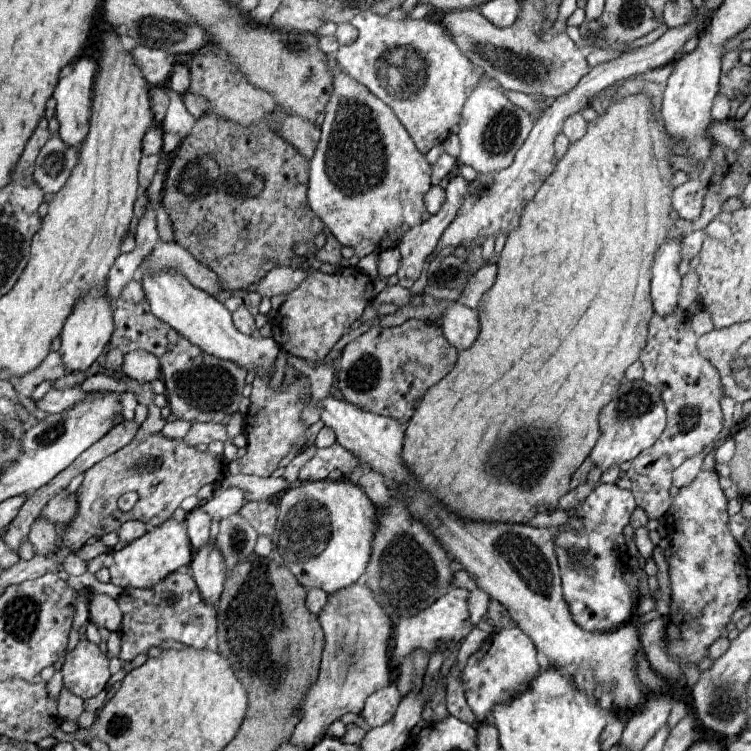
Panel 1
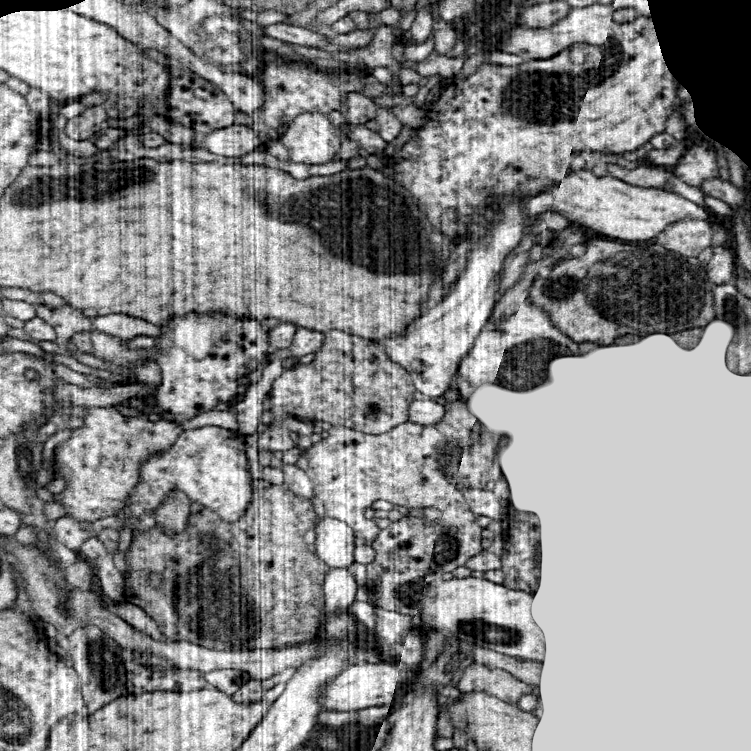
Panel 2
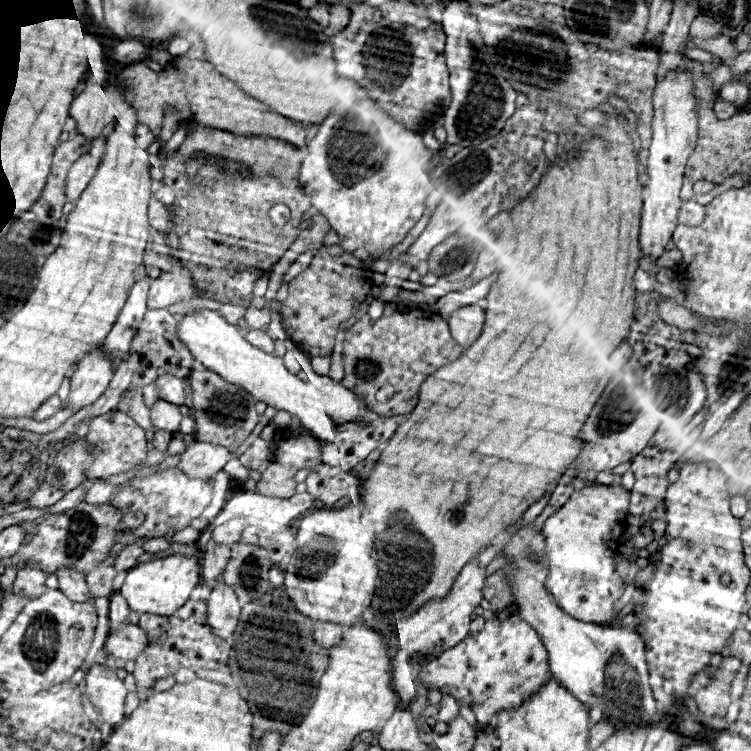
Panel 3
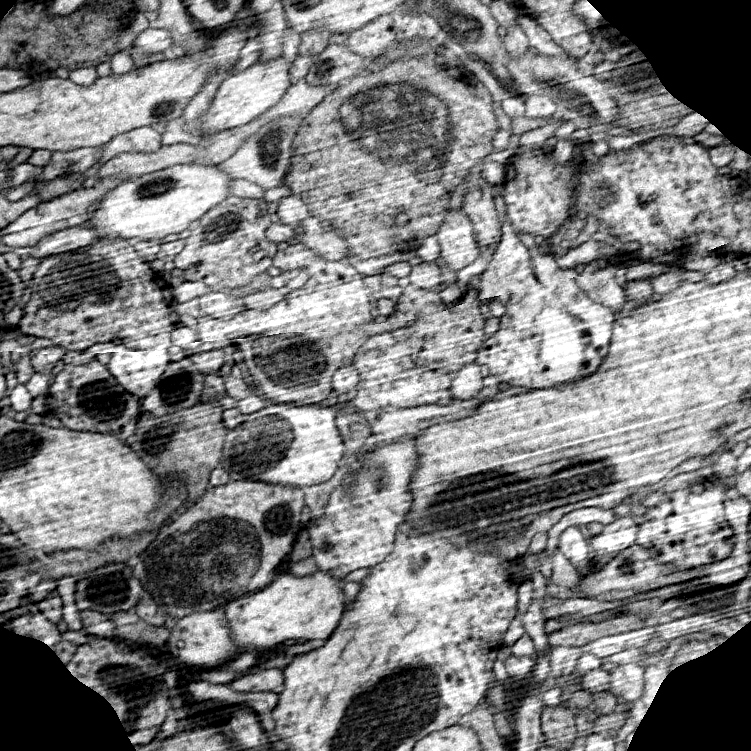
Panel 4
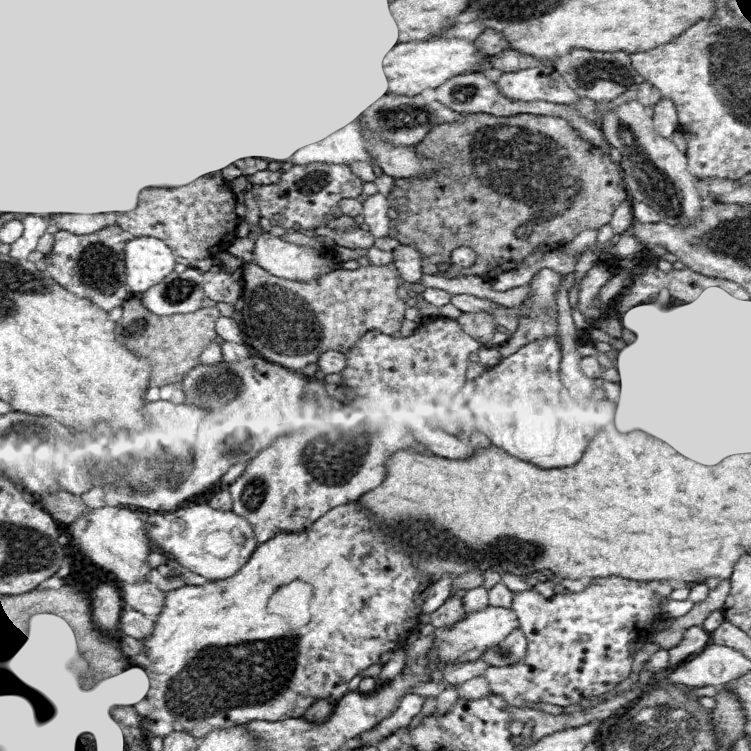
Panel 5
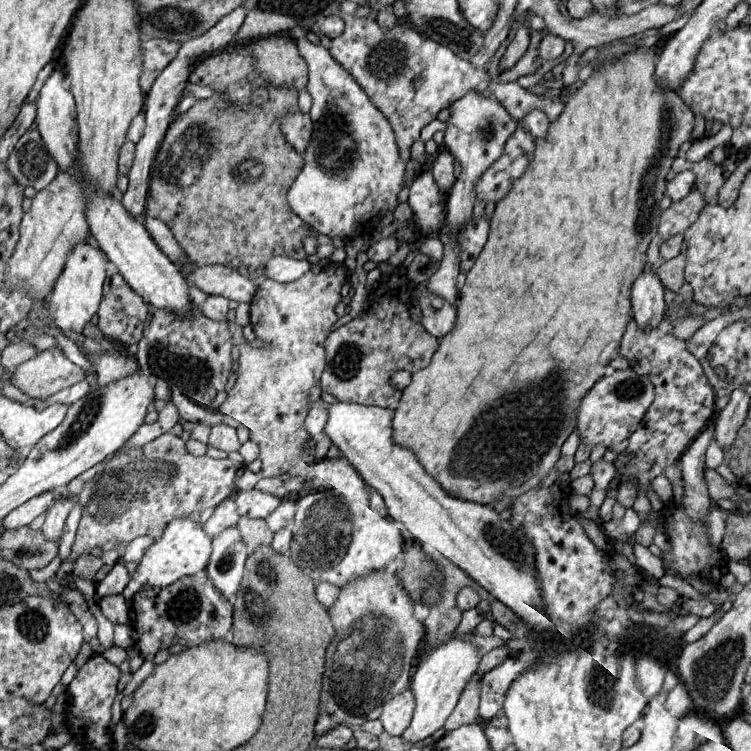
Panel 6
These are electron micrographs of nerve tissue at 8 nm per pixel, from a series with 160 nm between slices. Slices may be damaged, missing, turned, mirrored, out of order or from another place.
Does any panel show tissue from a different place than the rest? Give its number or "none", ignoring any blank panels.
none

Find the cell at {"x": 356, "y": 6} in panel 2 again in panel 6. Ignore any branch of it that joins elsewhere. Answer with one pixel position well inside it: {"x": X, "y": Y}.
{"x": 730, "y": 419}

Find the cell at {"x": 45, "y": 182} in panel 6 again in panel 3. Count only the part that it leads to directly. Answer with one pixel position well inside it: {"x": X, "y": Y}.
{"x": 79, "y": 177}

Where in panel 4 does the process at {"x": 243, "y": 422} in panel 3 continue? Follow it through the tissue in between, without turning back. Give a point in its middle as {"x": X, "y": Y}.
{"x": 228, "y": 249}

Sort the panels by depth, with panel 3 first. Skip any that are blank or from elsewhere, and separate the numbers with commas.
3, 1, 6, 2, 4, 5

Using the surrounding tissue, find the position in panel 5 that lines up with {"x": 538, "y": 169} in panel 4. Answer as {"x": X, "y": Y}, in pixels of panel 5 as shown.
{"x": 619, "y": 269}

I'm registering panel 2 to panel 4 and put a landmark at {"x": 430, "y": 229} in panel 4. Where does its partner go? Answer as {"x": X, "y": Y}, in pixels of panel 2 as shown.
{"x": 233, "y": 484}

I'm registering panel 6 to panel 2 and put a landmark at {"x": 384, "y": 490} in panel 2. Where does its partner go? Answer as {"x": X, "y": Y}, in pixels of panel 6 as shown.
{"x": 264, "y": 345}

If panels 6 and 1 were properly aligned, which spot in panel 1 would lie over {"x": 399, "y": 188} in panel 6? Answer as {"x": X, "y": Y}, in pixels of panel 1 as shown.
{"x": 414, "y": 198}

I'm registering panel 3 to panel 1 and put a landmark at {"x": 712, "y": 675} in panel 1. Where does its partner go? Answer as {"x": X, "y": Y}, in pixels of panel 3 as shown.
{"x": 710, "y": 665}

